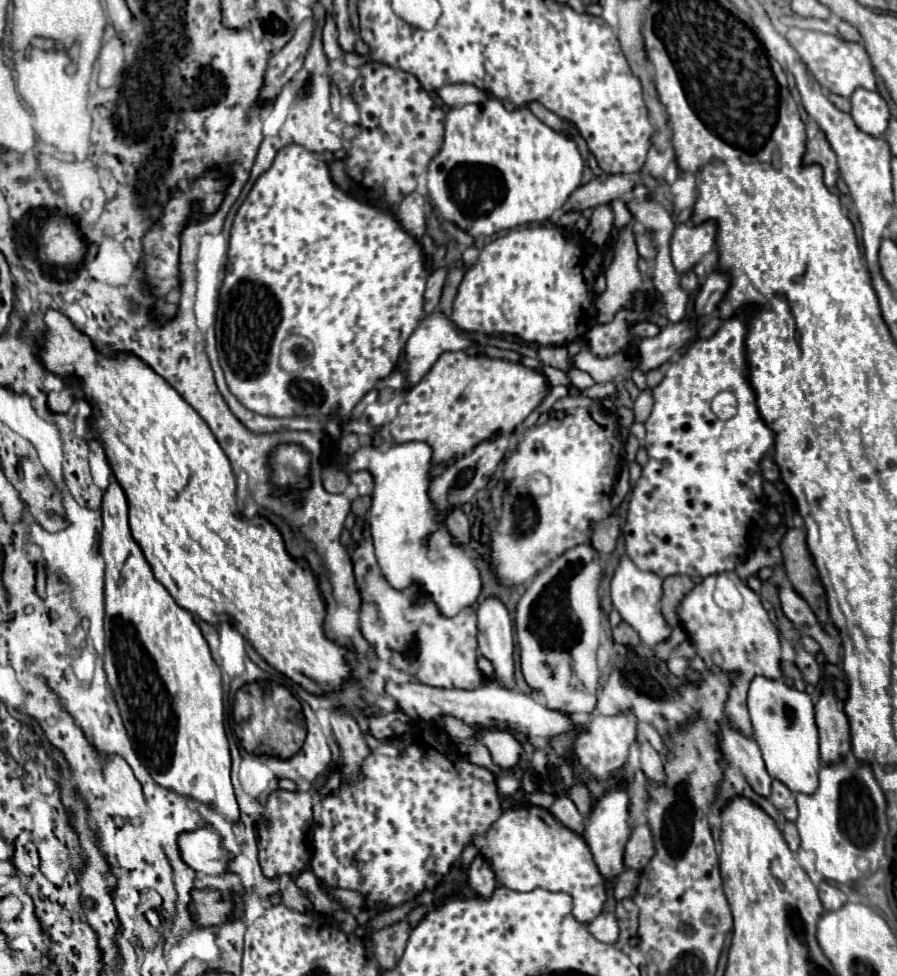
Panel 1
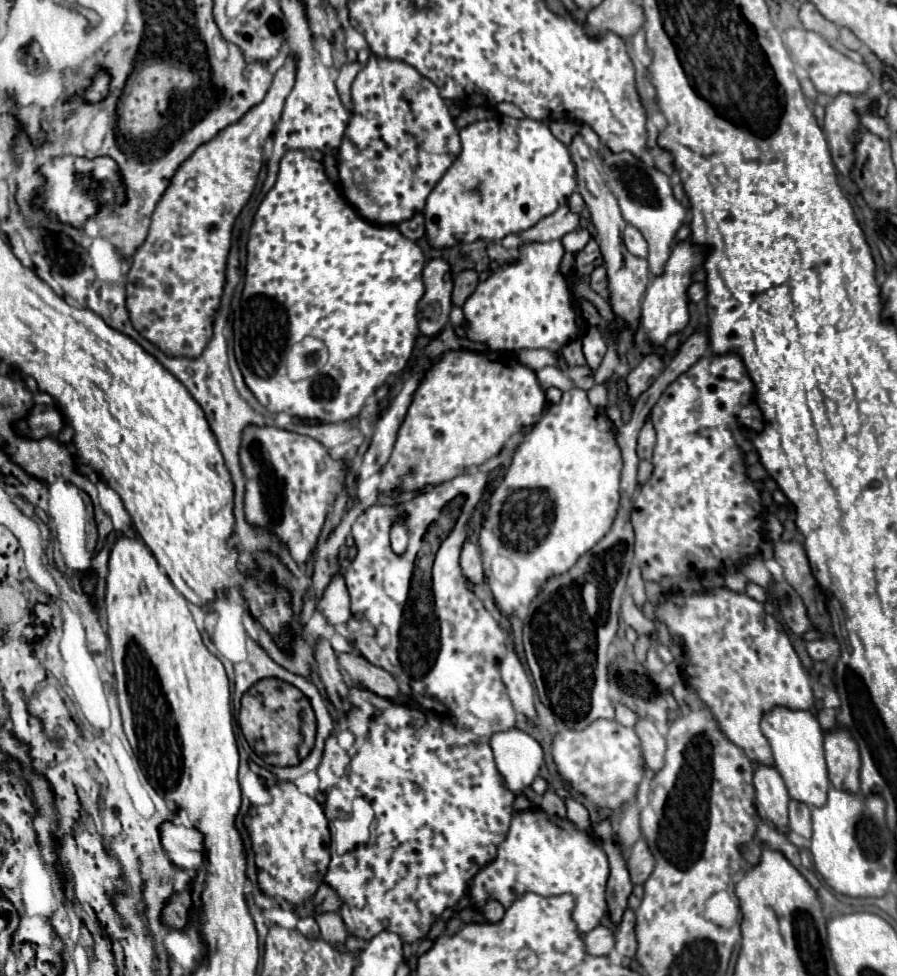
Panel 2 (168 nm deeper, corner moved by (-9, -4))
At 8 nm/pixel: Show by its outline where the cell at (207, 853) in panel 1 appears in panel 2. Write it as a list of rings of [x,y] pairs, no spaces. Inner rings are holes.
[[[162,824],[162,846],[168,858],[184,870],[200,870],[208,864],[204,834],[198,828],[184,828],[180,824]]]

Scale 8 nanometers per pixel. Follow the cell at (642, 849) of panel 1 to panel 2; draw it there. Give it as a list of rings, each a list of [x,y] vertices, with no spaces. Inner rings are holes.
[[[640,838],[632,850],[630,850],[630,856],[628,856],[628,872],[630,872],[630,878],[634,884],[644,884],[646,878],[652,874],[654,870],[654,856],[650,854],[648,850],[648,844],[644,838]]]

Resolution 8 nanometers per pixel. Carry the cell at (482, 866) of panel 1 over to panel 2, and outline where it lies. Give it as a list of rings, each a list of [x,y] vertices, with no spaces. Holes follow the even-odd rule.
[[[488,900],[484,904],[484,916],[488,922],[498,922],[504,914],[504,906],[498,902],[498,900]]]

